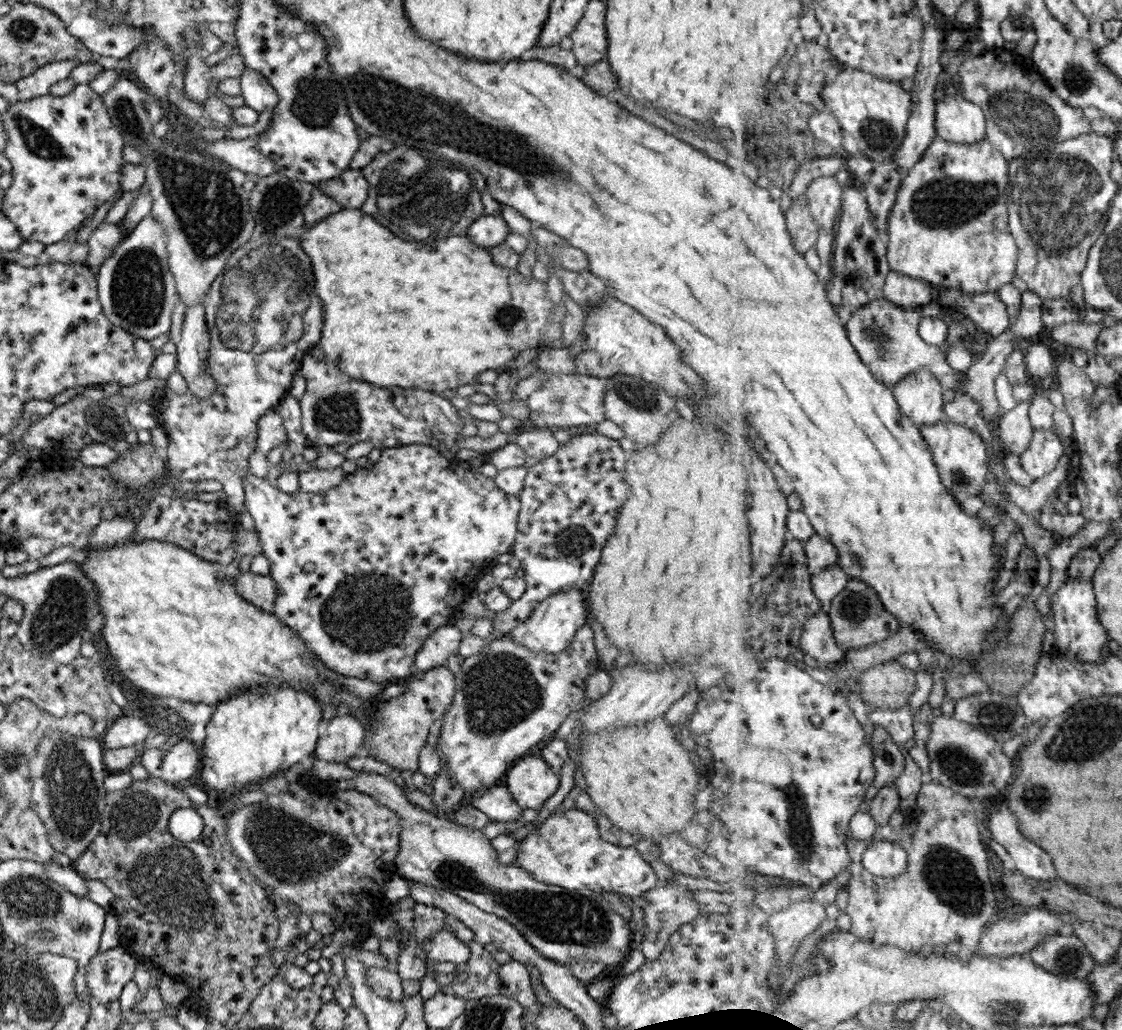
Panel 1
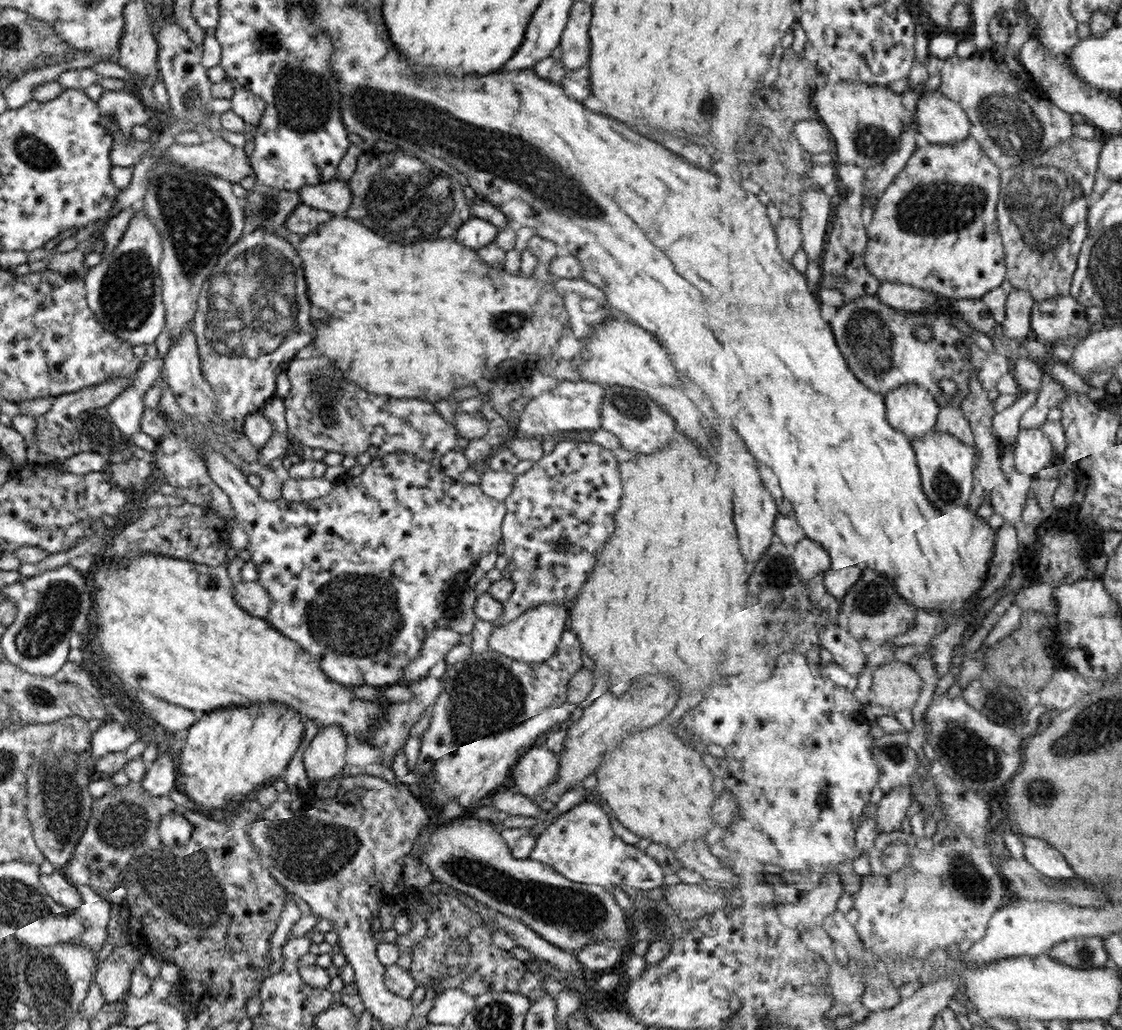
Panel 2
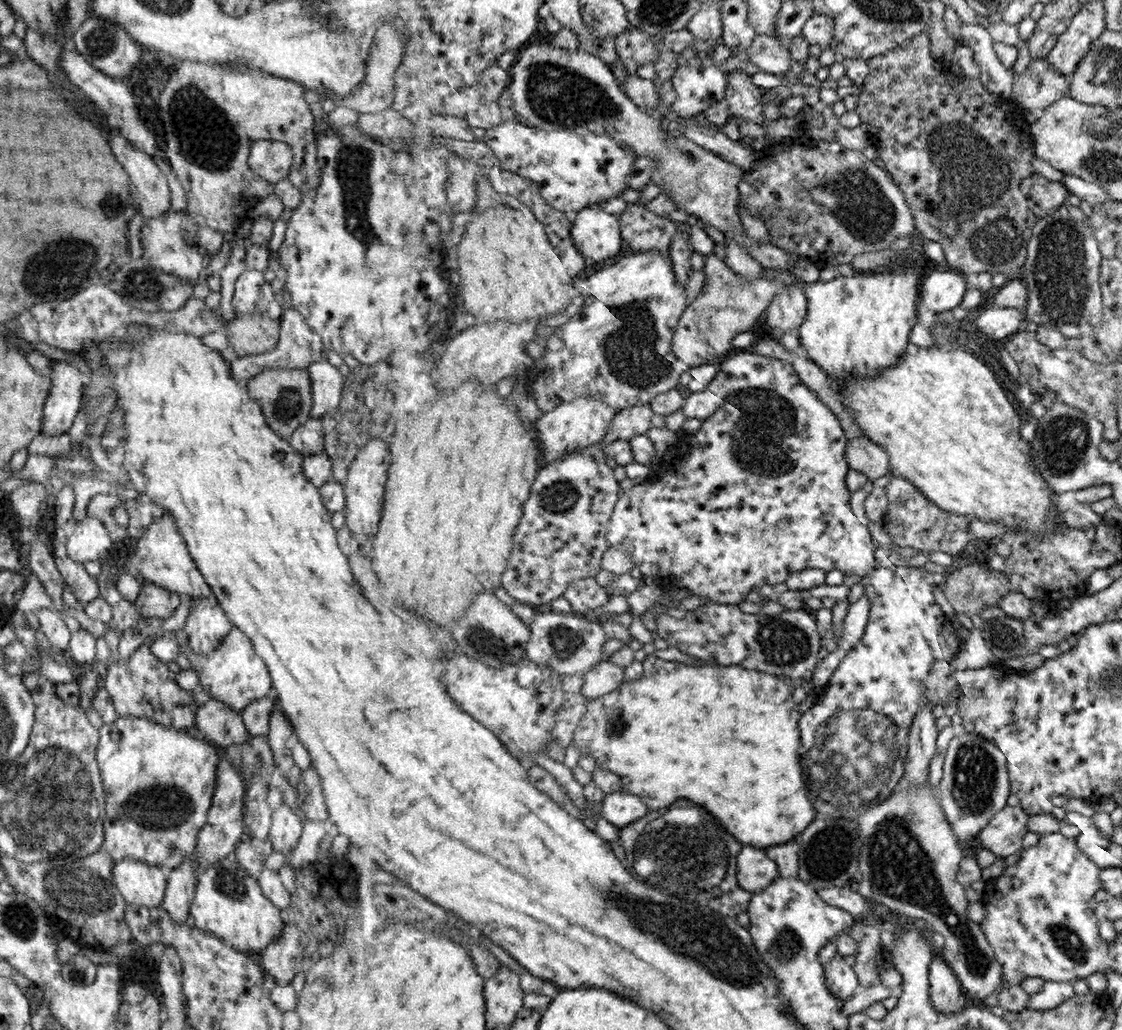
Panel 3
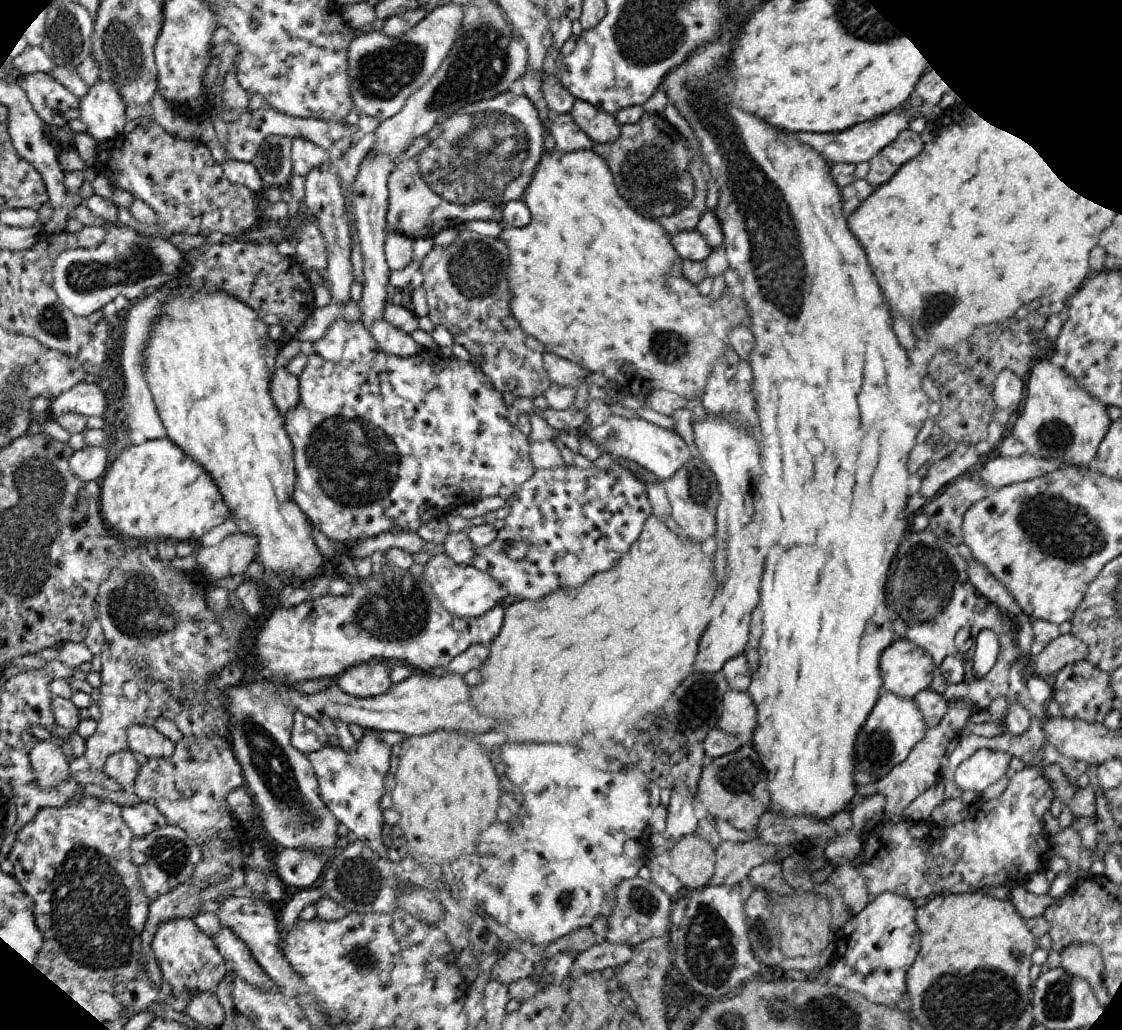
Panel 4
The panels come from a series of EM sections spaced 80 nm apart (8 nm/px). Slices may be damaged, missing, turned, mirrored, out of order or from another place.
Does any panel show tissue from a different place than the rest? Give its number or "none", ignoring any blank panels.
none

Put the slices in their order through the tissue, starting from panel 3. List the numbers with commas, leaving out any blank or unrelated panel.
3, 1, 2, 4

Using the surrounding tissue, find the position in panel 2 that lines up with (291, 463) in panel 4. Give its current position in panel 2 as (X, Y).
(309, 654)

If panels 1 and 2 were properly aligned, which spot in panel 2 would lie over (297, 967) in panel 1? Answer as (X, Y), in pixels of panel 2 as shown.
(309, 962)

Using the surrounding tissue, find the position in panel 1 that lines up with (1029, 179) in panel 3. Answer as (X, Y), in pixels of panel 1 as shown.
(110, 876)

